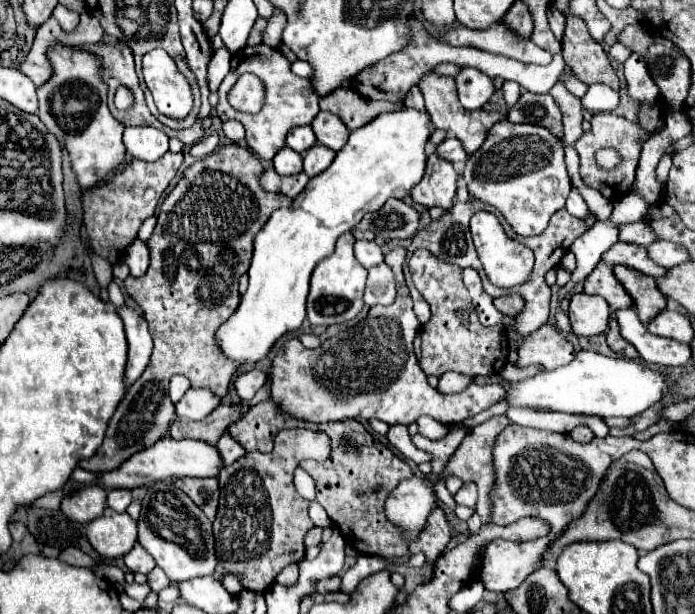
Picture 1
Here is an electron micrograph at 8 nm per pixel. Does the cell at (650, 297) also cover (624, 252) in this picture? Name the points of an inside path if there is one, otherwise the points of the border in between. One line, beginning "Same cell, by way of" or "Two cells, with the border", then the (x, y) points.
Two cells, with the border (612, 267), (614, 265), (619, 264), (627, 265), (632, 269), (640, 270), (647, 276), (652, 276), (656, 279)

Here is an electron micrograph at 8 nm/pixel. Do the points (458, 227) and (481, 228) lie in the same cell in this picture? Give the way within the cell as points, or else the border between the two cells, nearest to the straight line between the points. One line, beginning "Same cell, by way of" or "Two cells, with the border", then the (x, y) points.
Two cells, with the border (482, 209), (474, 213), (469, 222), (473, 244), (475, 245), (479, 260), (482, 262), (486, 275), (496, 287), (502, 289), (511, 288), (513, 290)

